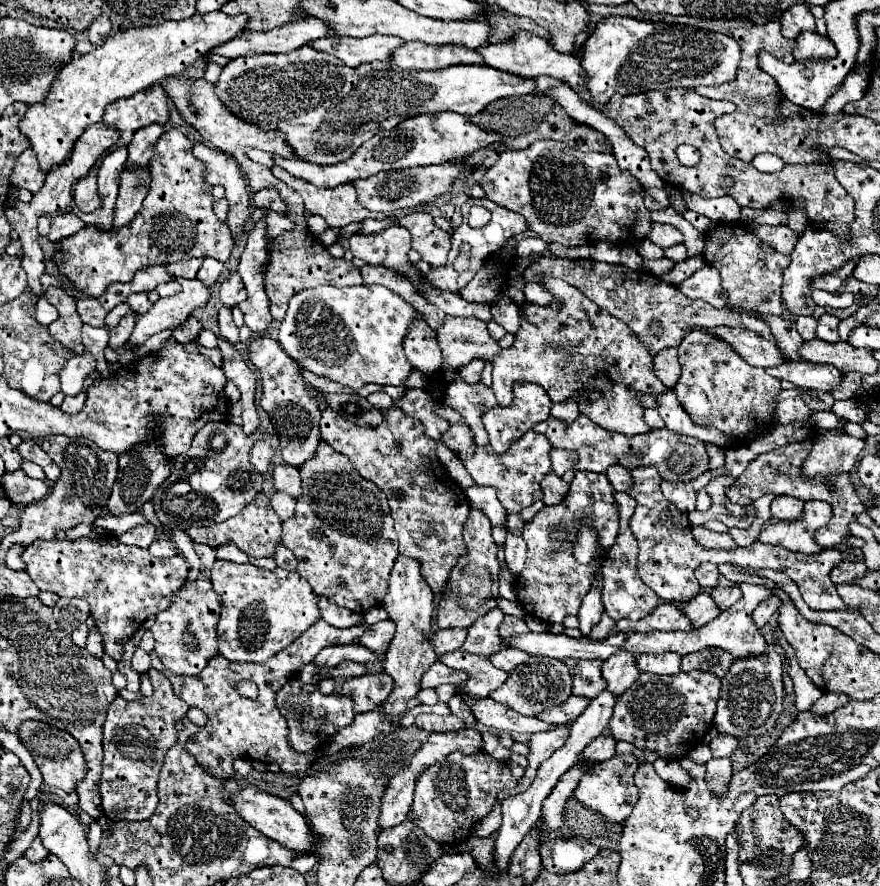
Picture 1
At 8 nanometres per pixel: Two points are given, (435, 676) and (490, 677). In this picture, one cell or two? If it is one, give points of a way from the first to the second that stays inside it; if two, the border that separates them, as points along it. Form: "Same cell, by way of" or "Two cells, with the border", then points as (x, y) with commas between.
Two cells, with the border (440, 659), (450, 669), (466, 673), (466, 681), (457, 686)

